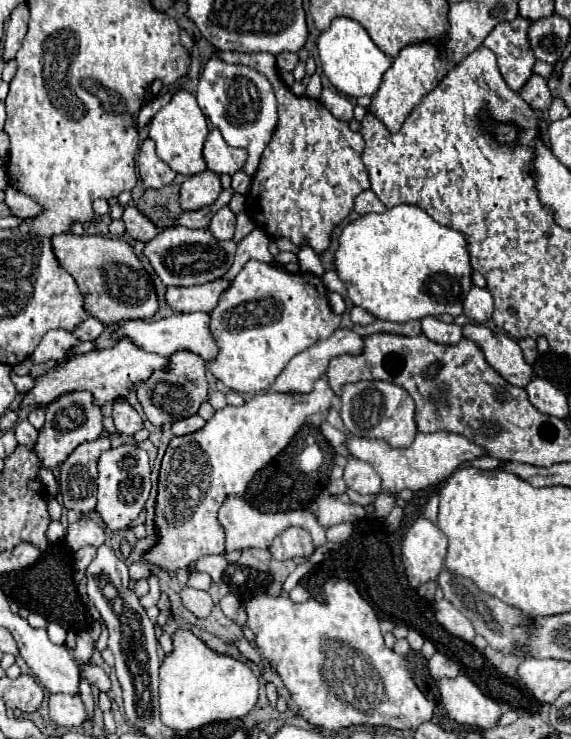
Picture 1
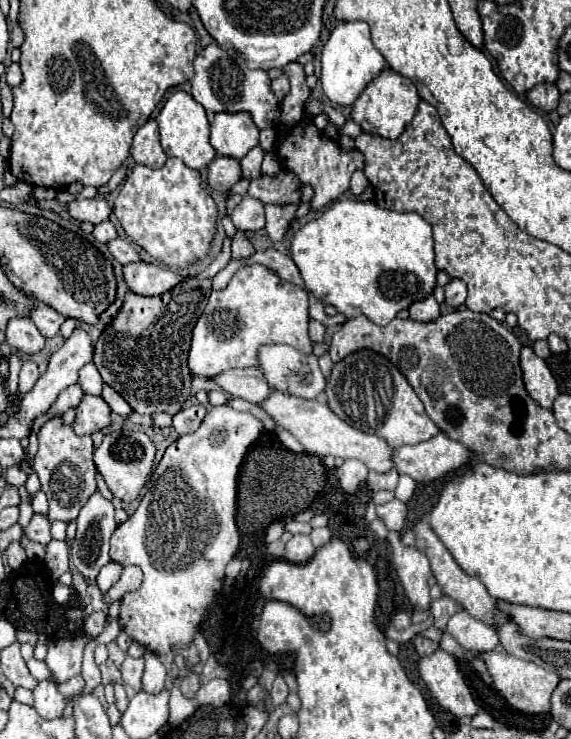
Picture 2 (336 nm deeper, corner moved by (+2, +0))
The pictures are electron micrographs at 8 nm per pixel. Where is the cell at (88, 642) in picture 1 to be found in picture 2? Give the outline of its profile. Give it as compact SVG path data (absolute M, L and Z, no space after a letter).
M108 562L108 564L102 566L100 572L98 572L98 578L96 578L98 588L100 588L102 592L106 592L106 590L120 578L120 574L122 574L122 566L118 566L118 564L114 564L114 562Z

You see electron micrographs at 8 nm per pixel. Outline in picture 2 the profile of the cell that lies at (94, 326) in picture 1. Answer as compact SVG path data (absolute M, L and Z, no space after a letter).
M40 302L32 304L32 308L28 312L28 318L36 324L36 328L40 330L40 334L44 338L52 338L64 322L64 316L60 316L54 308L50 308L46 304L40 304Z

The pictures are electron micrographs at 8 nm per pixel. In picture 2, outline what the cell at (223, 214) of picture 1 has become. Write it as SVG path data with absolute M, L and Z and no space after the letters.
M244 196L242 202L234 208L234 212L230 214L234 226L242 232L248 230L260 230L266 224L266 216L264 216L264 202L252 196Z

